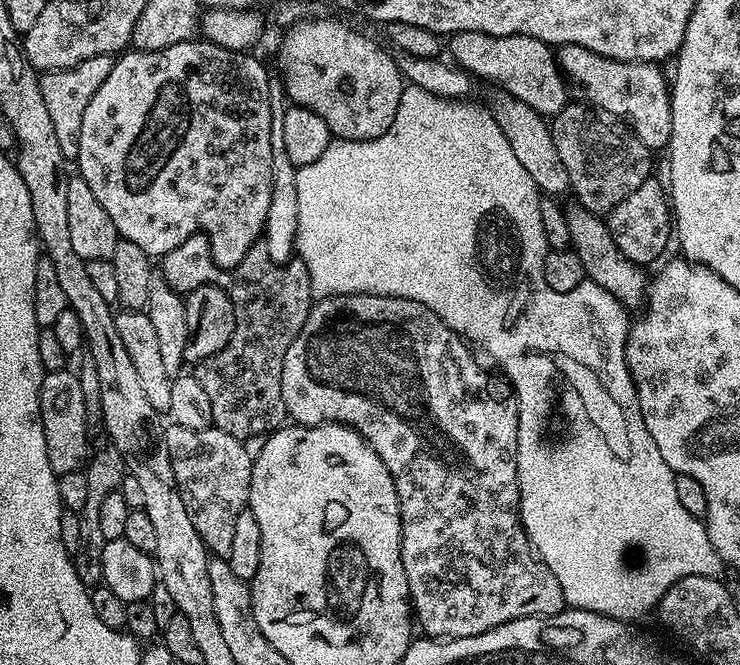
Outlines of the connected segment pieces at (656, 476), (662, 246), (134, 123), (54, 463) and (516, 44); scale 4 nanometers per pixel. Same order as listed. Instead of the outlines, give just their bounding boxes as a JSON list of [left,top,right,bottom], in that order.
[[296,84,722,622],[606,178,674,266],[74,38,272,268],[40,371,90,476],[446,32,569,118]]

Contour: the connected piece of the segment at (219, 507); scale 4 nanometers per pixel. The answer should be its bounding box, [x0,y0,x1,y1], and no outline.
[162,423,254,558]

